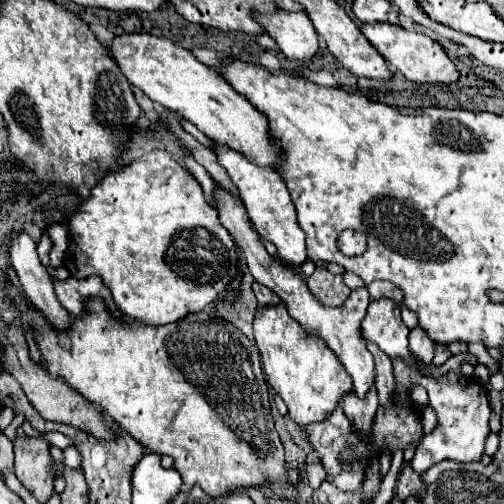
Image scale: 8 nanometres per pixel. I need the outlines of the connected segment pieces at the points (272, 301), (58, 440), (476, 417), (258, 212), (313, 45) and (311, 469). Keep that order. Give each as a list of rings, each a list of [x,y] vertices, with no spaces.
[[[254,283],[252,289],[256,293],[256,299],[258,299],[260,307],[268,307],[268,305],[278,305],[280,303],[280,297],[276,297],[276,293],[272,293],[268,287],[264,287],[260,283]]]
[[[44,433],[44,435],[42,435],[42,439],[44,439],[46,443],[50,443],[50,445],[60,447],[60,449],[64,449],[64,447],[72,445],[72,441],[70,441],[66,435],[62,435],[62,433]]]
[[[394,361],[394,375],[398,385],[408,387],[408,381],[422,385],[428,391],[430,407],[436,411],[438,417],[438,427],[432,433],[424,435],[416,447],[416,455],[412,459],[412,467],[416,469],[416,473],[424,473],[426,469],[444,459],[454,459],[460,463],[478,461],[480,455],[484,453],[484,441],[490,433],[488,419],[492,413],[488,403],[488,391],[482,387],[482,383],[476,381],[476,377],[466,377],[454,371],[448,371],[440,379],[434,379],[430,375],[418,373],[418,365],[414,369],[404,365],[402,361]]]
[[[214,143],[214,153],[218,155],[218,163],[228,171],[234,185],[240,191],[240,197],[244,201],[244,207],[250,215],[250,221],[254,229],[260,233],[262,239],[272,241],[278,249],[278,259],[288,267],[300,267],[306,261],[306,235],[296,219],[296,209],[292,205],[292,199],[288,197],[288,187],[284,185],[284,179],[278,171],[272,169],[260,169],[252,165],[244,155],[222,147]]]
[[[278,11],[272,15],[256,15],[256,19],[288,59],[310,61],[318,55],[318,33],[306,13]]]
[[[308,455],[308,479],[310,479],[310,485],[312,489],[318,489],[320,483],[326,479],[326,469],[322,465],[322,461],[316,457],[316,455]]]

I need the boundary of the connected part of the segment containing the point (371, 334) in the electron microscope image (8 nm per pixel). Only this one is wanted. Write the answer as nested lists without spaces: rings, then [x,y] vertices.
[[[390,299],[372,301],[362,321],[362,335],[374,341],[392,361],[402,359],[412,365],[416,357],[408,349],[410,329],[400,319],[400,307]]]

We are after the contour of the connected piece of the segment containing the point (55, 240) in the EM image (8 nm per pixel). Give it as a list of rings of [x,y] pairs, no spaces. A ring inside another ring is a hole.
[[[50,223],[48,227],[48,237],[52,241],[52,249],[50,249],[50,265],[52,267],[60,267],[64,253],[68,249],[68,229],[64,223]]]

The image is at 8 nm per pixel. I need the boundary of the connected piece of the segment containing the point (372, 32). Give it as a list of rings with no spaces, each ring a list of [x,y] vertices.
[[[362,25],[362,33],[378,49],[378,53],[390,63],[390,67],[400,71],[408,81],[450,85],[456,83],[460,77],[458,69],[448,59],[444,49],[422,33],[416,33],[412,29],[402,29],[396,25]]]

